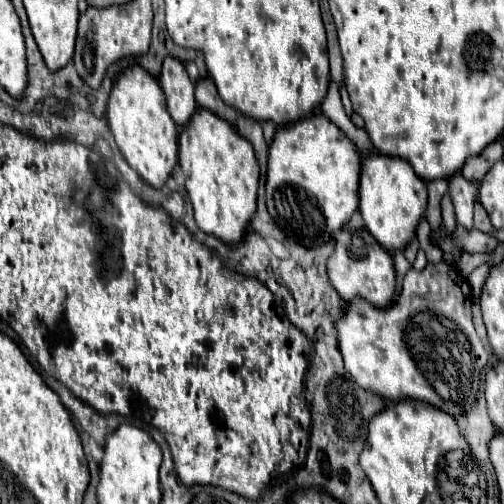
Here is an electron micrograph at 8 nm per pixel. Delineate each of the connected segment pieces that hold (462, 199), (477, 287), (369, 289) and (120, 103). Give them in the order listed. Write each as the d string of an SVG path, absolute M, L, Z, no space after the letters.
M455 175L449 181L449 193L453 197L457 223L465 229L473 229L473 209L477 203L479 187L473 181L467 181L463 175Z
M484 264L475 269L468 277L467 281L471 287L471 294L473 297L479 297L489 271L490 266L488 264Z
M343 227L337 235L335 253L327 261L331 285L339 291L343 301L351 301L355 295L367 299L375 307L387 307L395 293L395 267L391 255L377 243L367 229Z
M127 67L113 83L107 101L107 123L127 163L153 187L163 187L177 163L177 125L173 123L161 85L143 67Z

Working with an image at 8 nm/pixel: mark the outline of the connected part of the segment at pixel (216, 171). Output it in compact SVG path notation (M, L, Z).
M197 109L189 119L187 137L181 133L179 137L179 165L185 175L185 187L195 211L195 221L201 231L215 235L223 243L237 243L245 235L247 223L257 209L257 183L259 183L259 165L253 155L253 145L241 137L225 119L213 115L211 111Z

